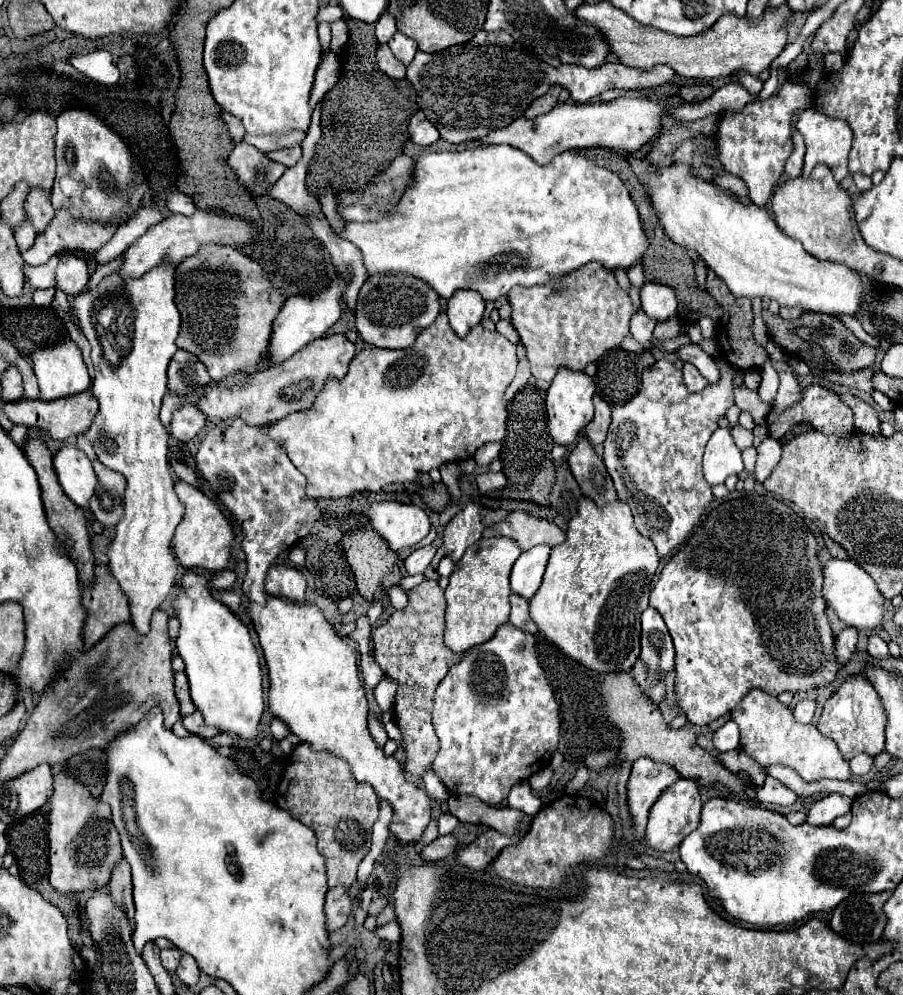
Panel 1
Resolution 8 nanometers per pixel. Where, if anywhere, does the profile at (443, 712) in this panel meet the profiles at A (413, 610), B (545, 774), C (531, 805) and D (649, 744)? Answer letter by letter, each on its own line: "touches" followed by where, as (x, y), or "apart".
A: touches (433, 708)
B: touches (536, 771)
C: touches (510, 789)
D: touches (542, 666)

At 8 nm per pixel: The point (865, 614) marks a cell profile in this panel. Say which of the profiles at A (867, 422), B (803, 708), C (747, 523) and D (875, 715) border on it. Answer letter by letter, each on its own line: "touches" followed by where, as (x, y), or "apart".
A: apart
B: apart
C: touches (823, 584)
D: apart

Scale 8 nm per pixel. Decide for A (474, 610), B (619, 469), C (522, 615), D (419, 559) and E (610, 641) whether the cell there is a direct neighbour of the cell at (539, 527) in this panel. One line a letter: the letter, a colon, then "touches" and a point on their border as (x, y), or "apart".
A: touches (507, 537)
B: apart
C: apart
D: apart
E: touches (561, 542)

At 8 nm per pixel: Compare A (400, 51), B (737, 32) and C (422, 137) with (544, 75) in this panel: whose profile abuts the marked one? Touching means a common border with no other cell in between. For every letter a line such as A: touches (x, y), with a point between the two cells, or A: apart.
A: touches (412, 59)
B: touches (651, 68)
C: touches (431, 122)

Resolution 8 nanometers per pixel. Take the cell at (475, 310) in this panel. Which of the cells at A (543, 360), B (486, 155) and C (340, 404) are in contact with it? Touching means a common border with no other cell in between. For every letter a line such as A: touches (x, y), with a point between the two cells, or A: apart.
A: apart
B: touches (468, 290)
C: touches (454, 331)

